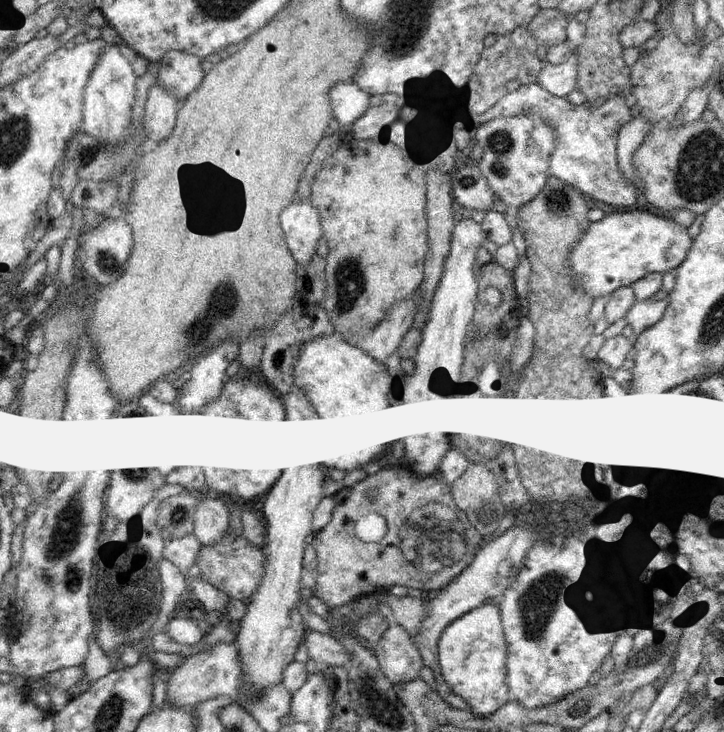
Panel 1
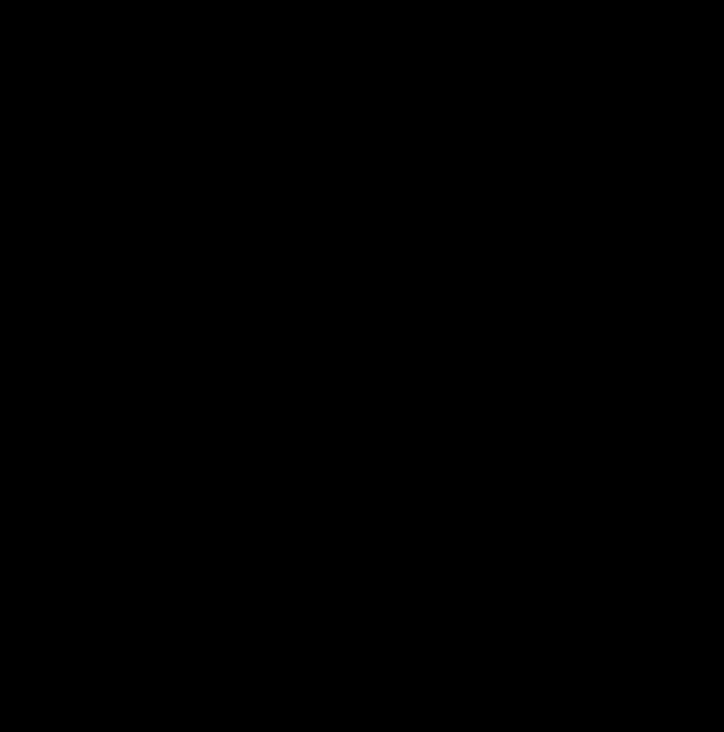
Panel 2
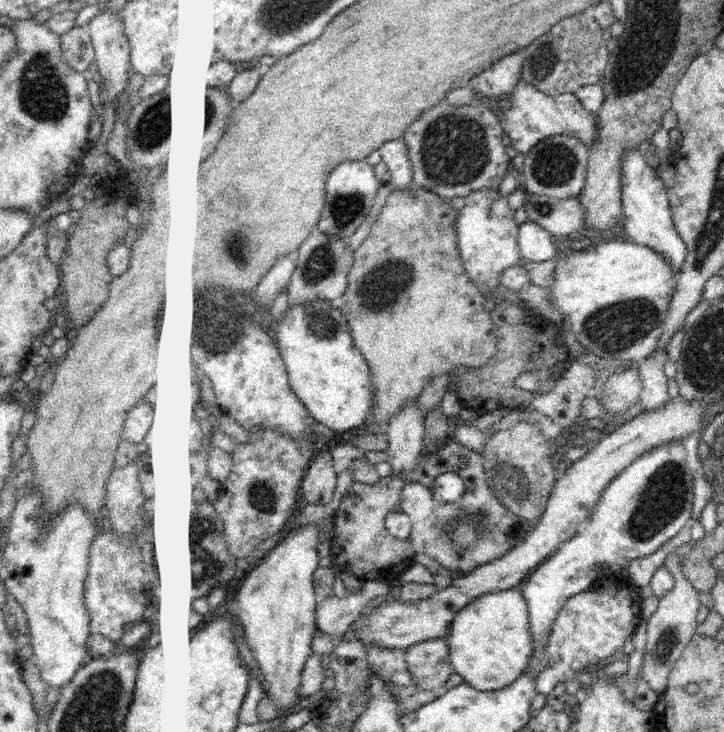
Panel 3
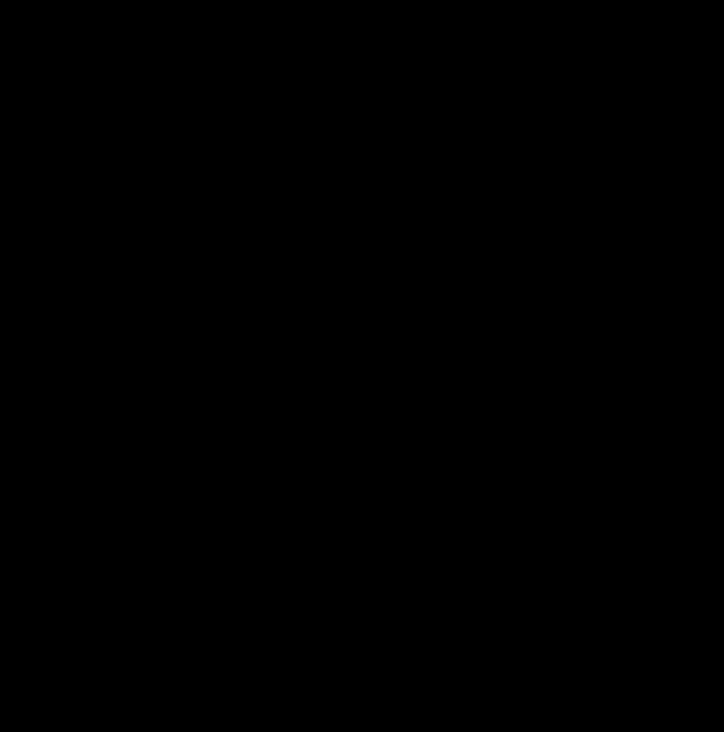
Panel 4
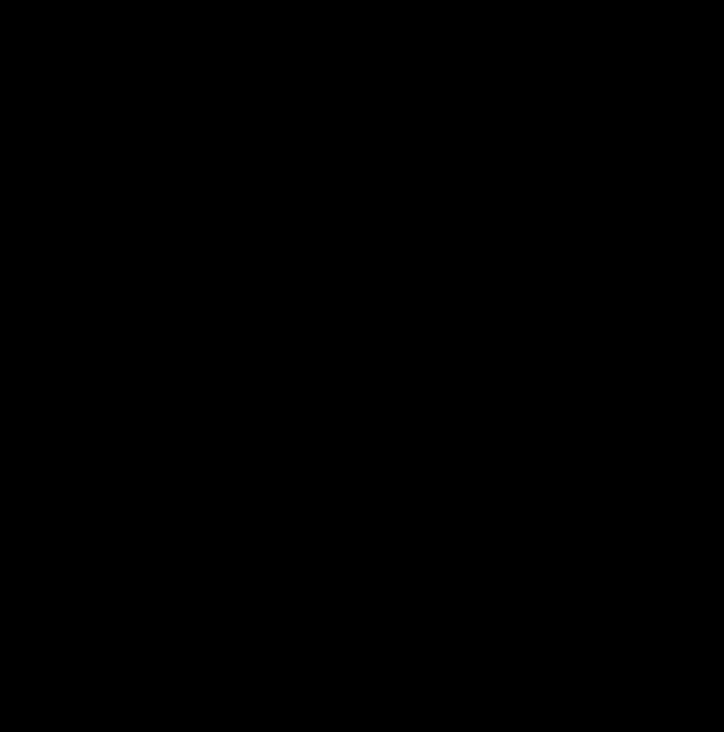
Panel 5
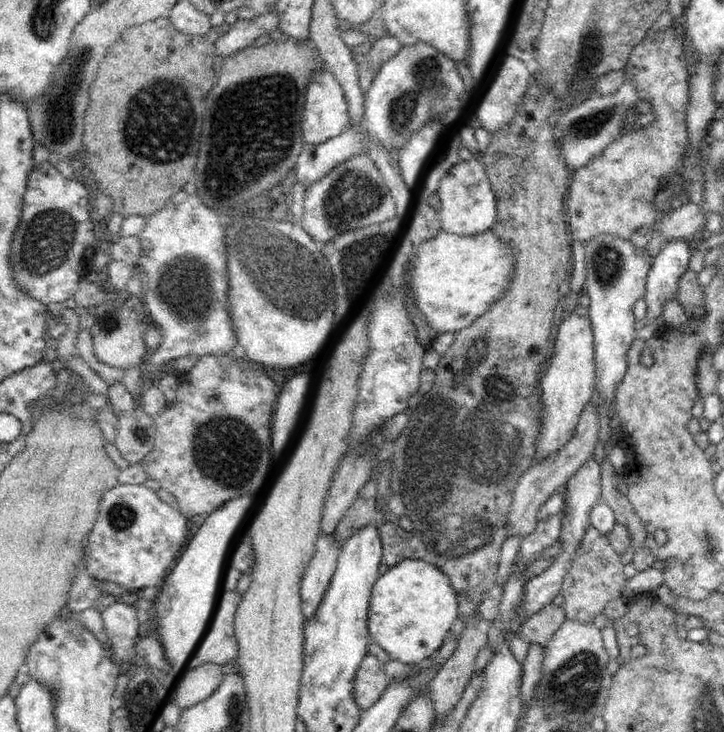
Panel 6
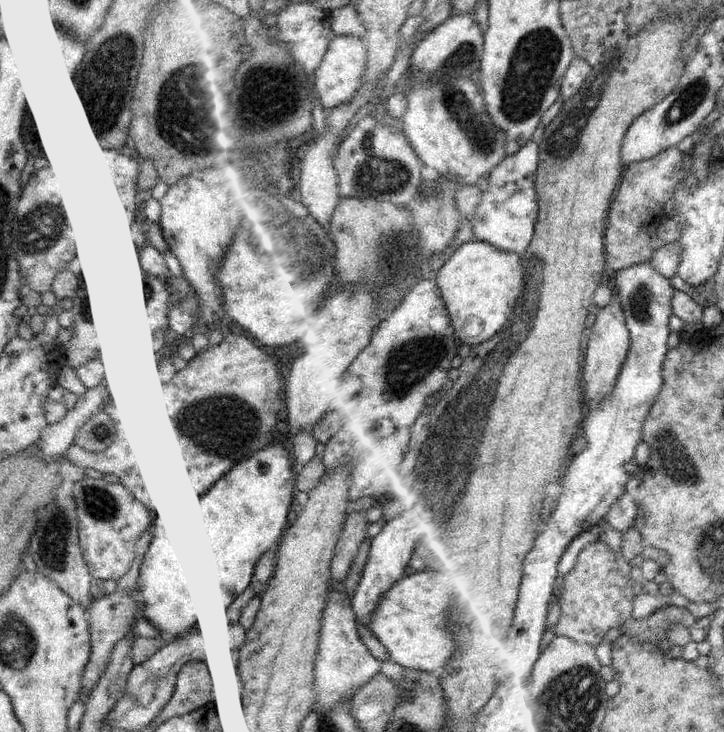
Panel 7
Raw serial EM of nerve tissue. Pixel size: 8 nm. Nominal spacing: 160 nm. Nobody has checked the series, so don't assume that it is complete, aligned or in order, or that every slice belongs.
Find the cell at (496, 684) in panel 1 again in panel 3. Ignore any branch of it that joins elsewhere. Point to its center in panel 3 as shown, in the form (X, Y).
(493, 642)

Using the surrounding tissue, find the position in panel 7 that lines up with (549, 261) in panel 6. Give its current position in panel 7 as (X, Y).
(582, 269)

